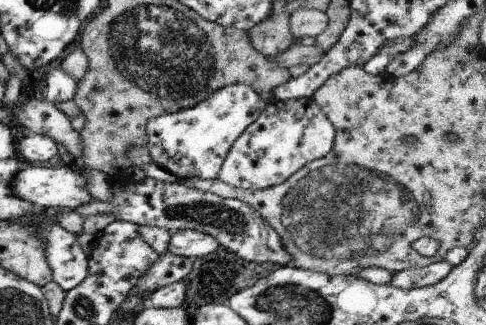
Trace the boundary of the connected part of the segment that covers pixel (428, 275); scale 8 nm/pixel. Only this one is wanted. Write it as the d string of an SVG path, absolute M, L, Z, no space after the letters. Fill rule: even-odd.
M445 259L422 268L401 270L394 273L391 284L402 290L432 286L445 279L452 268L452 265Z

